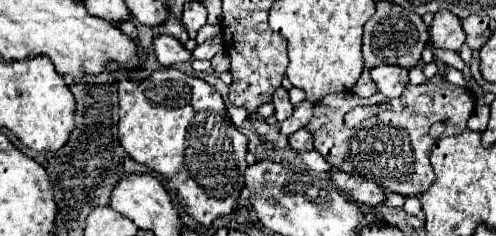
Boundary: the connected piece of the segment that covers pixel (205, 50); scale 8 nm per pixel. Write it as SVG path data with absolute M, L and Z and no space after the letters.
M206 39L202 45L196 45L196 47L194 47L192 57L194 57L194 59L208 59L208 61L210 61L220 49L222 49L222 41L220 41L220 39L210 39L210 41Z

